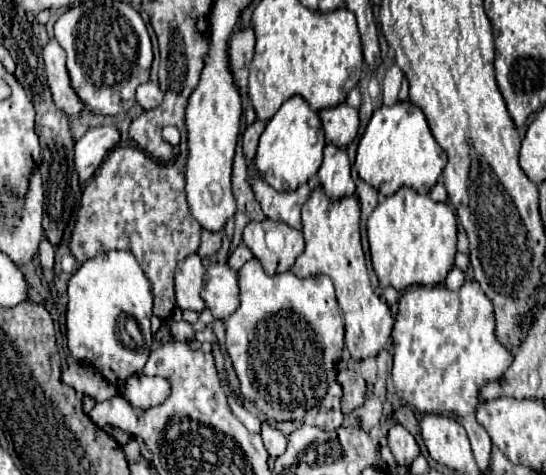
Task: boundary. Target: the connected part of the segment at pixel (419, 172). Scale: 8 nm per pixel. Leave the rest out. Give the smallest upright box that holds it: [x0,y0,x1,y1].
[354,102,446,196]

